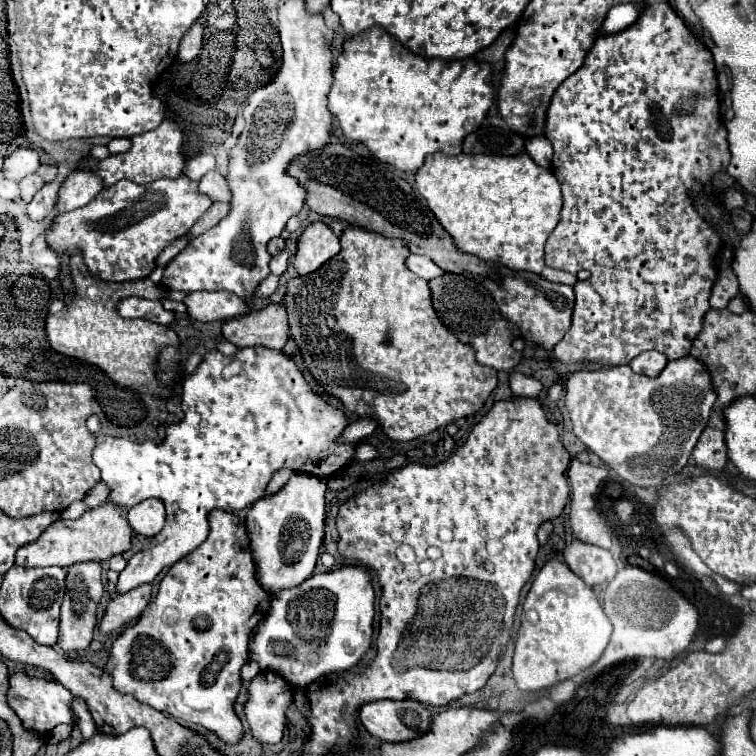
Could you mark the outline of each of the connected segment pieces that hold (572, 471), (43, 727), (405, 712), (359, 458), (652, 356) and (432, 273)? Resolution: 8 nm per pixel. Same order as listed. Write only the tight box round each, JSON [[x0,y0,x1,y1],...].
[[567,459,611,549],[7,673,73,733],[359,701,431,743],[353,443,377,463],[629,351,667,377],[407,253,443,281]]

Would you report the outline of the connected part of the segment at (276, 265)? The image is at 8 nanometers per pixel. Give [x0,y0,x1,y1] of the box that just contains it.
[271,251,289,275]

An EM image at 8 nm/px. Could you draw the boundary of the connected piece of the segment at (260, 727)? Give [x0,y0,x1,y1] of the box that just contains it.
[245,671,293,743]

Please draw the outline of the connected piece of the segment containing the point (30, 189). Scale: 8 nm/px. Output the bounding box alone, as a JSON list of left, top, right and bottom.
[19,175,43,203]

